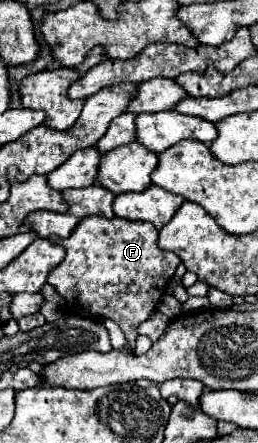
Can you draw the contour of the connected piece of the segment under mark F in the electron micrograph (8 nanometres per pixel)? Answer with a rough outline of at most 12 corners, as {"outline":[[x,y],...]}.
{"outline":[[87,217],[47,277],[129,349],[181,259],[151,223]]}

